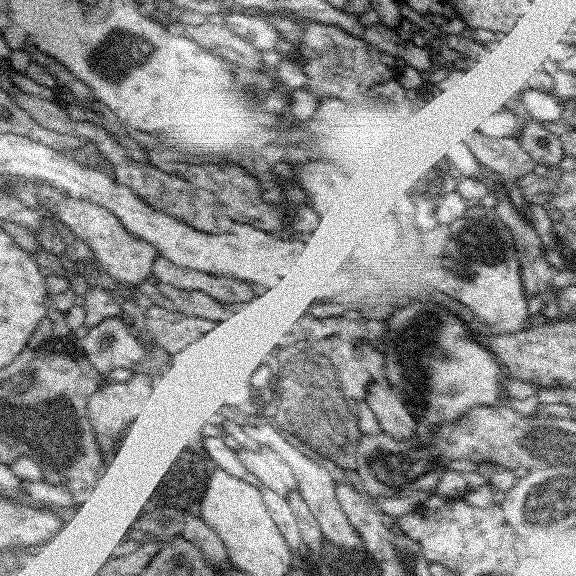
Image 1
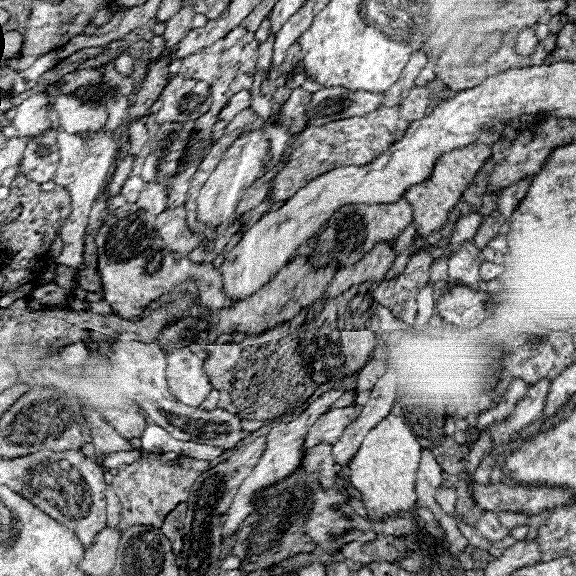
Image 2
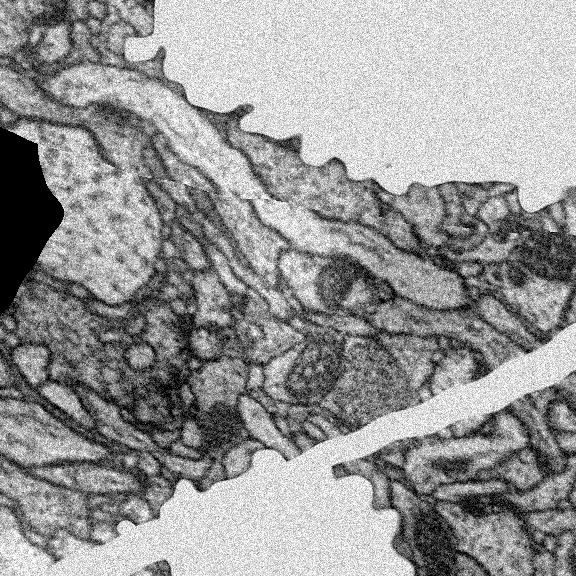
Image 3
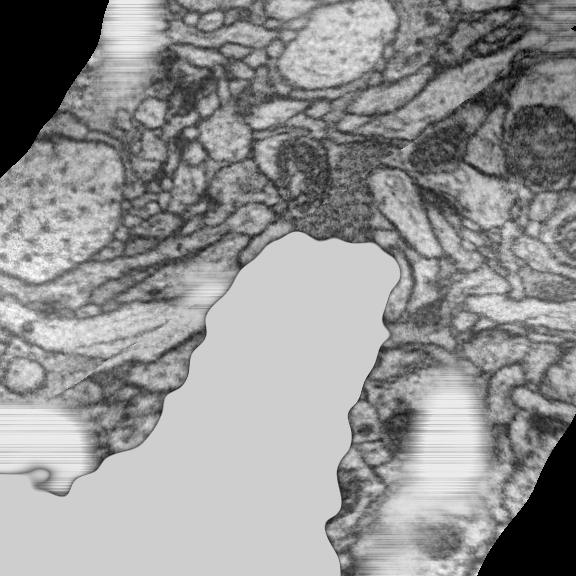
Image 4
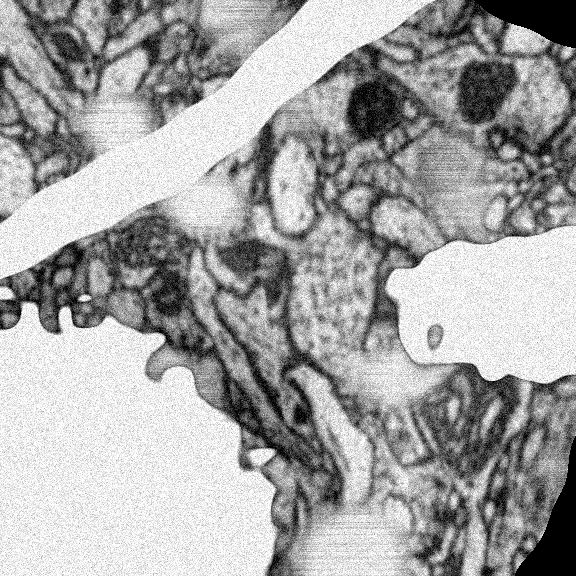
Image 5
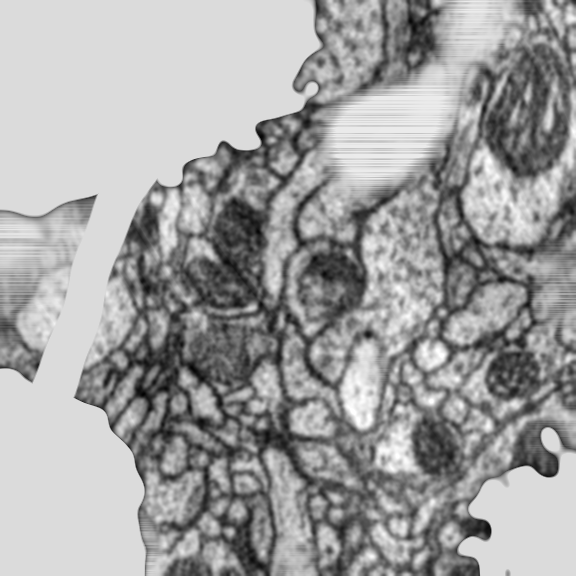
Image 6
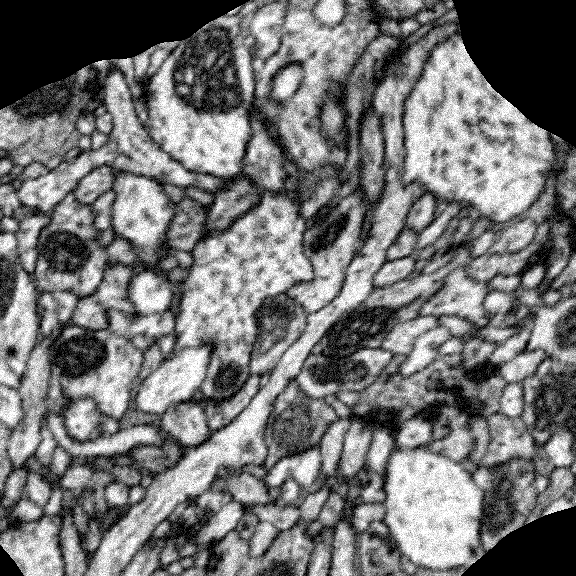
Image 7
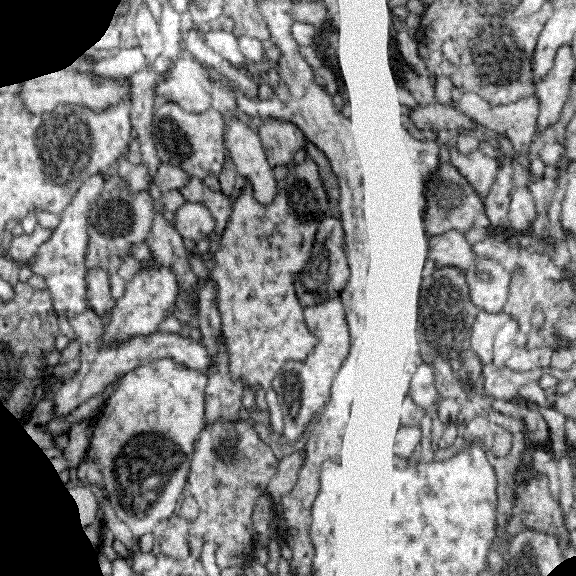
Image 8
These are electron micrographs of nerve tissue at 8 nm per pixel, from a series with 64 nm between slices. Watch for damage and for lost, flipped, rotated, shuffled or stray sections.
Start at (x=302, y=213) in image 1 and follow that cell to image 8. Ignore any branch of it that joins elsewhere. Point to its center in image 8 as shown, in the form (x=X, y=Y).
(x=191, y=221)

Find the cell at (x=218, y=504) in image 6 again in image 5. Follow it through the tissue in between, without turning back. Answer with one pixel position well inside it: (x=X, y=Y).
(x=186, y=8)

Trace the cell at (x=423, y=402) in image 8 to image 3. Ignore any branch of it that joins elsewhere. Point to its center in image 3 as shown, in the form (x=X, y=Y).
(x=192, y=251)

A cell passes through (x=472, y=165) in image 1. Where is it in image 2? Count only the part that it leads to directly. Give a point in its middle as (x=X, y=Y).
(x=139, y=136)

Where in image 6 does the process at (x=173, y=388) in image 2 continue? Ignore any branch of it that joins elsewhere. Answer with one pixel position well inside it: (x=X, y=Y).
(x=310, y=419)

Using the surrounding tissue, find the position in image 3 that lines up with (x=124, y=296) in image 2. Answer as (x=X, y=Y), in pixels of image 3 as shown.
(x=550, y=315)

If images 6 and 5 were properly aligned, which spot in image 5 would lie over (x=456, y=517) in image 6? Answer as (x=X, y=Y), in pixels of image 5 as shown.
(x=395, y=46)

